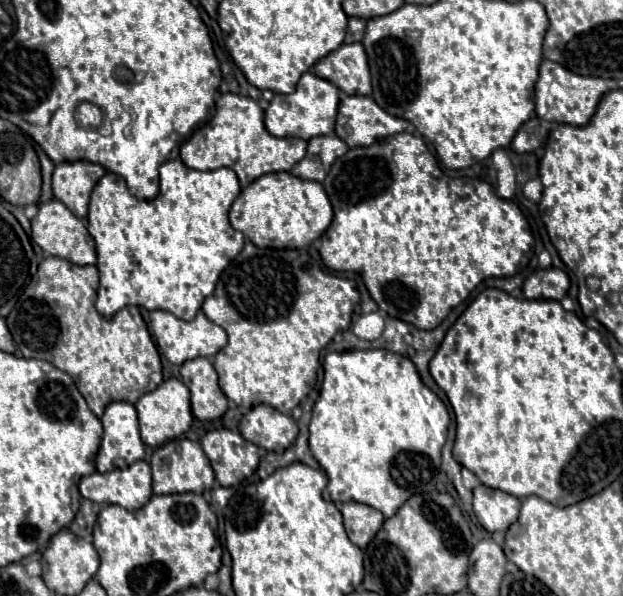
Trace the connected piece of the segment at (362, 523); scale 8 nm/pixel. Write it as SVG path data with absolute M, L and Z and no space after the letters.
M344 503L342 505L342 517L344 517L344 529L354 545L364 549L370 539L376 535L380 525L384 523L384 515L364 503Z

